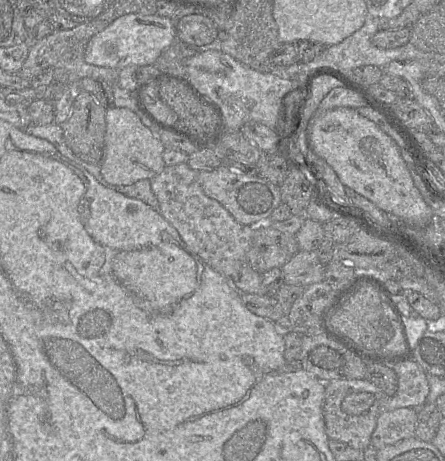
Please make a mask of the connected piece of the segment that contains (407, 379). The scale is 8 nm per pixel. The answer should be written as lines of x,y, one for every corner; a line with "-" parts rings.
414,361
388,364
398,378
397,391
393,396
385,397
383,412
397,408
419,409
426,404
429,394
427,374

